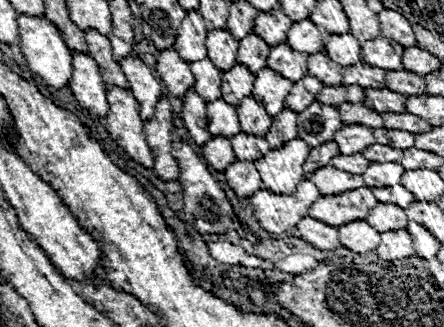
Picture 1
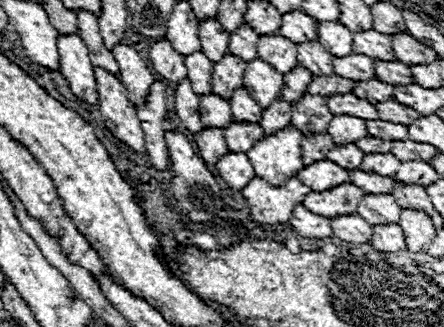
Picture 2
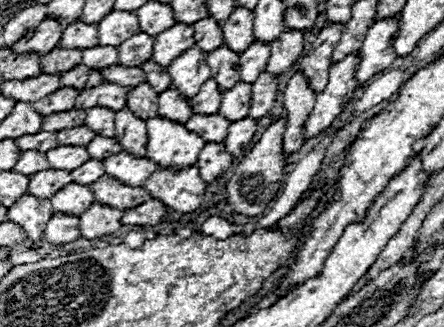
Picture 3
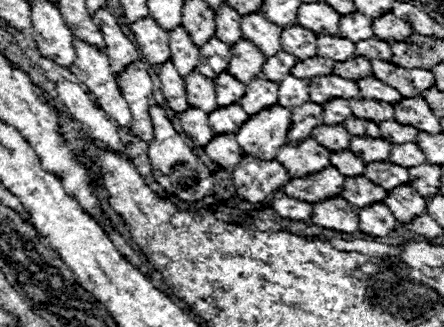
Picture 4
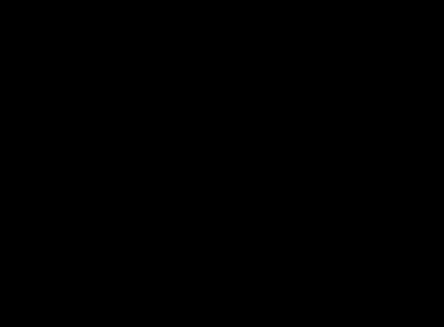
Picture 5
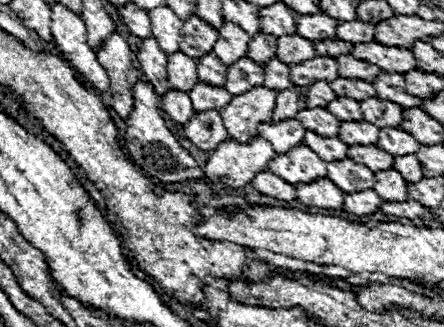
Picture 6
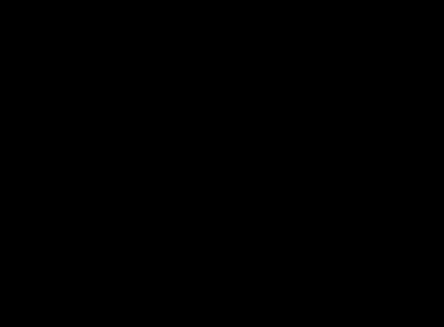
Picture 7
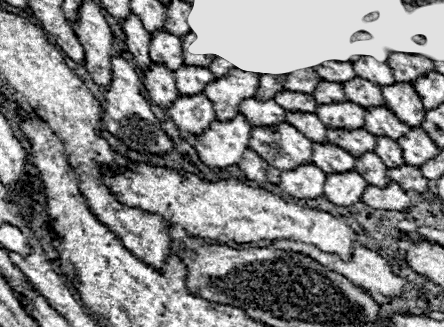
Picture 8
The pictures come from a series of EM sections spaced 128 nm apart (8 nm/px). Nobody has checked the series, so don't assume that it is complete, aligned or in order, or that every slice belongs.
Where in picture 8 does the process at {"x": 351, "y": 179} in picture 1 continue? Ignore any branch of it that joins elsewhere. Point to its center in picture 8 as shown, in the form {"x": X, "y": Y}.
{"x": 260, "y": 112}

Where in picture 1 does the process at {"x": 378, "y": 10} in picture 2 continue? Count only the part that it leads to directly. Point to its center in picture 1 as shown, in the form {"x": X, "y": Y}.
{"x": 394, "y": 26}

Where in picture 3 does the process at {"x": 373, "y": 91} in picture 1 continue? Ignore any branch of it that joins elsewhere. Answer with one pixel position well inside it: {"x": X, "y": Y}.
{"x": 81, "y": 77}

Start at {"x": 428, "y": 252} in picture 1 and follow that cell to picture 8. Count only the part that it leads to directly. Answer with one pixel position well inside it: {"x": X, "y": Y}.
{"x": 373, "y": 169}

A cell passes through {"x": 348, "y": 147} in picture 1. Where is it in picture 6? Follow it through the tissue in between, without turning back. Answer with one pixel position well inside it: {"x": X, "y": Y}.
{"x": 320, "y": 95}

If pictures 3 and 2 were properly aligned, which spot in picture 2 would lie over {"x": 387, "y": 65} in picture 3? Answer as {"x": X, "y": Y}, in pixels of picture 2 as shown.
{"x": 56, "y": 65}

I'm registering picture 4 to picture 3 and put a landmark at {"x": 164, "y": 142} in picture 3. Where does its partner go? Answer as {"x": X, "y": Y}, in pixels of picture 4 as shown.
{"x": 279, "y": 142}

